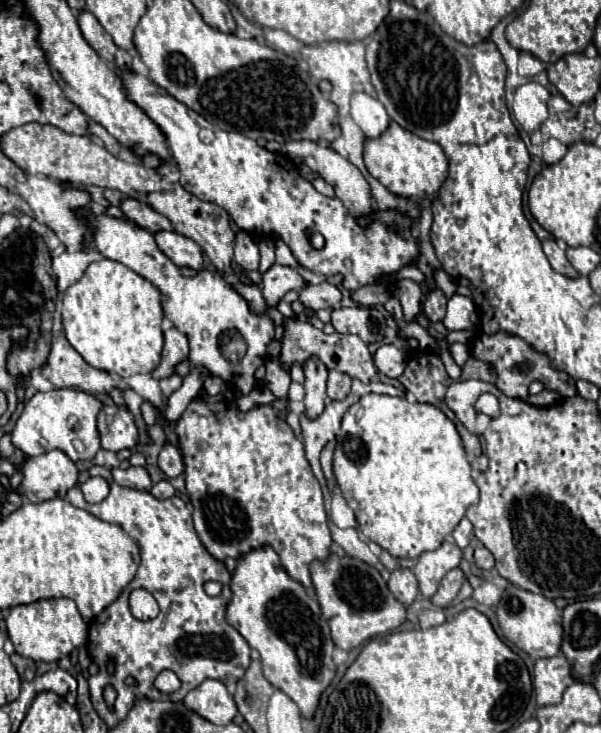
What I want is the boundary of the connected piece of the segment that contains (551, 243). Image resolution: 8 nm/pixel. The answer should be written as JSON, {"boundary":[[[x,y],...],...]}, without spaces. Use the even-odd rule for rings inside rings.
{"boundary":[[[544,239],[544,241],[542,241],[542,249],[544,249],[544,253],[546,253],[550,265],[552,265],[558,273],[562,273],[562,275],[566,275],[566,277],[578,277],[578,275],[580,275],[580,273],[570,265],[570,261],[566,259],[566,253],[556,245],[554,239]]]}

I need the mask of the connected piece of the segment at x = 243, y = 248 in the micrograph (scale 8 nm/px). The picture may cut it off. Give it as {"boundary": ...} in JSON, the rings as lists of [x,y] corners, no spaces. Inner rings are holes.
{"boundary":[[[238,231],[234,239],[234,261],[244,269],[244,271],[254,271],[258,269],[260,263],[260,253],[258,245],[246,231]]]}

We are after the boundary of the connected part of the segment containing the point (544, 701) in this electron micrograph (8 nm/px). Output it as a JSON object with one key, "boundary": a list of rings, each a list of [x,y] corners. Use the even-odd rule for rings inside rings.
{"boundary":[[[558,653],[548,659],[538,659],[534,663],[534,693],[536,693],[536,703],[542,705],[556,705],[562,701],[562,693],[568,685],[572,685],[574,679],[570,675],[570,663],[568,659]]]}

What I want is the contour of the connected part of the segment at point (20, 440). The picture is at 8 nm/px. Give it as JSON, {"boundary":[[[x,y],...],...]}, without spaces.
{"boundary":[[[52,389],[48,393],[36,393],[26,401],[20,419],[12,431],[12,443],[26,455],[42,455],[52,449],[64,451],[72,461],[94,459],[100,449],[100,435],[96,429],[96,417],[102,409],[102,401],[96,395],[80,389]]]}

